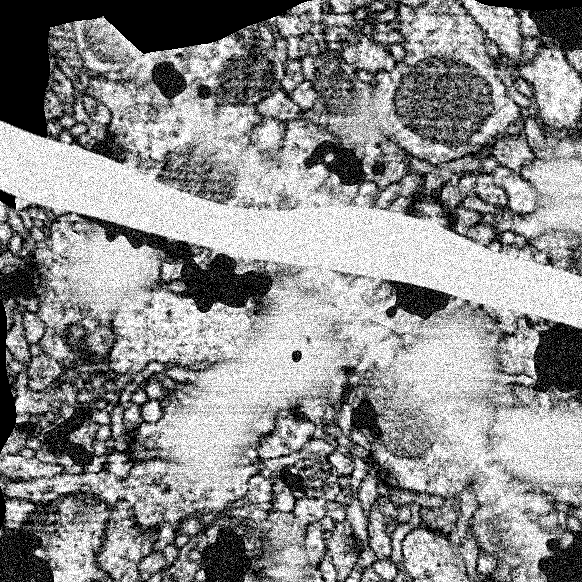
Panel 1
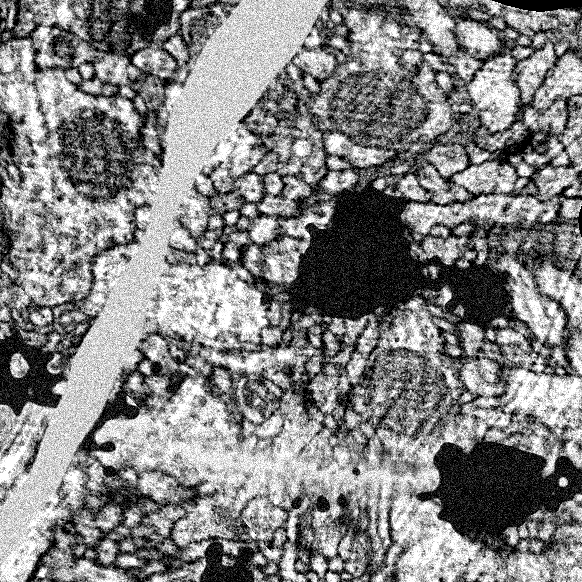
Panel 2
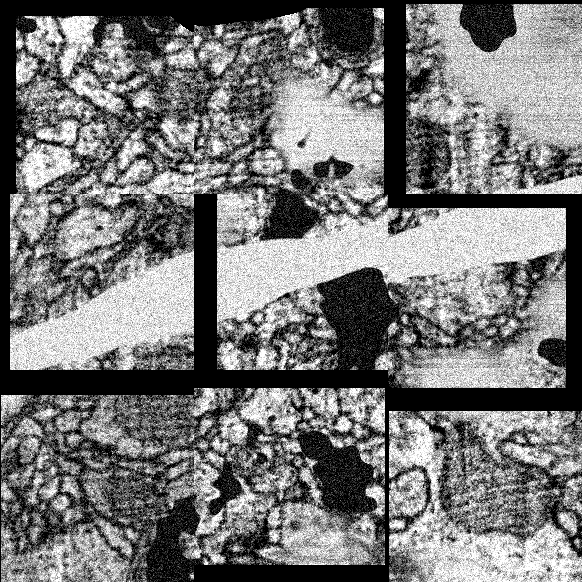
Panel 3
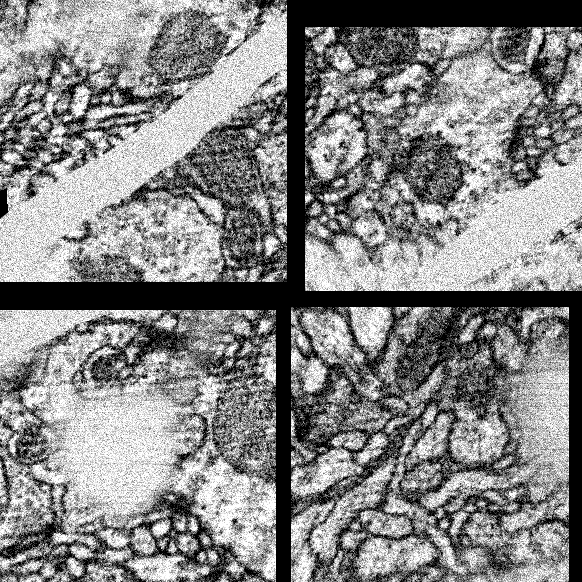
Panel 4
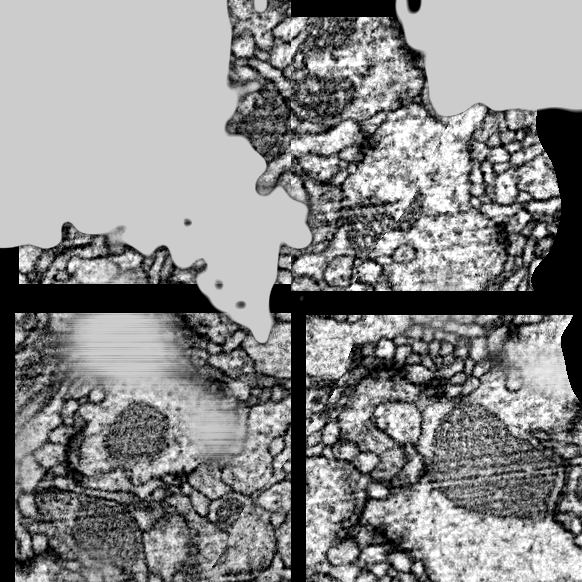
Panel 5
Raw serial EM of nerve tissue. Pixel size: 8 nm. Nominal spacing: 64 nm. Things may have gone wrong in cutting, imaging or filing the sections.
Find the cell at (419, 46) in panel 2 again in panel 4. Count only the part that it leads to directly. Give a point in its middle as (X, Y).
(474, 389)

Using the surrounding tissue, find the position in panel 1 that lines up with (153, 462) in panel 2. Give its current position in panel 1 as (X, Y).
(185, 505)

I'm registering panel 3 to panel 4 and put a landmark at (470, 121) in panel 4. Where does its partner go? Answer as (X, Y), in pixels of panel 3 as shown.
(459, 109)

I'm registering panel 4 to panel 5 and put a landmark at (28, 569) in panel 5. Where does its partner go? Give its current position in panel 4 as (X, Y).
(141, 196)

